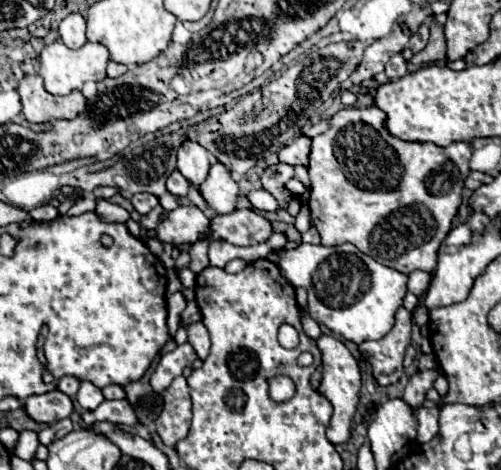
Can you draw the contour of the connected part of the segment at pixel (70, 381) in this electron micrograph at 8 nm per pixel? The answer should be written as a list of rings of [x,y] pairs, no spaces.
[[[64,376],[64,378],[60,378],[60,382],[58,382],[58,390],[64,392],[64,394],[68,394],[70,398],[76,396],[78,388],[80,388],[80,380],[78,380],[76,376]]]

